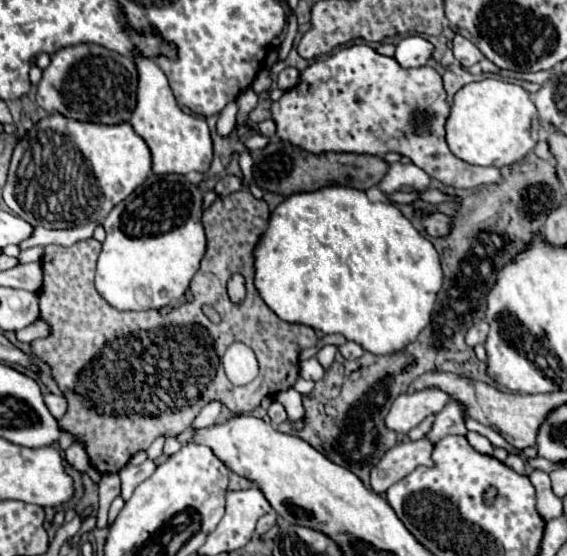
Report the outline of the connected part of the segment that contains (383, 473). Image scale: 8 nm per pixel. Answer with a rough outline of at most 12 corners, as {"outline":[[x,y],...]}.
{"outline":[[433,441],[399,443],[371,471],[377,493],[429,465]]}

